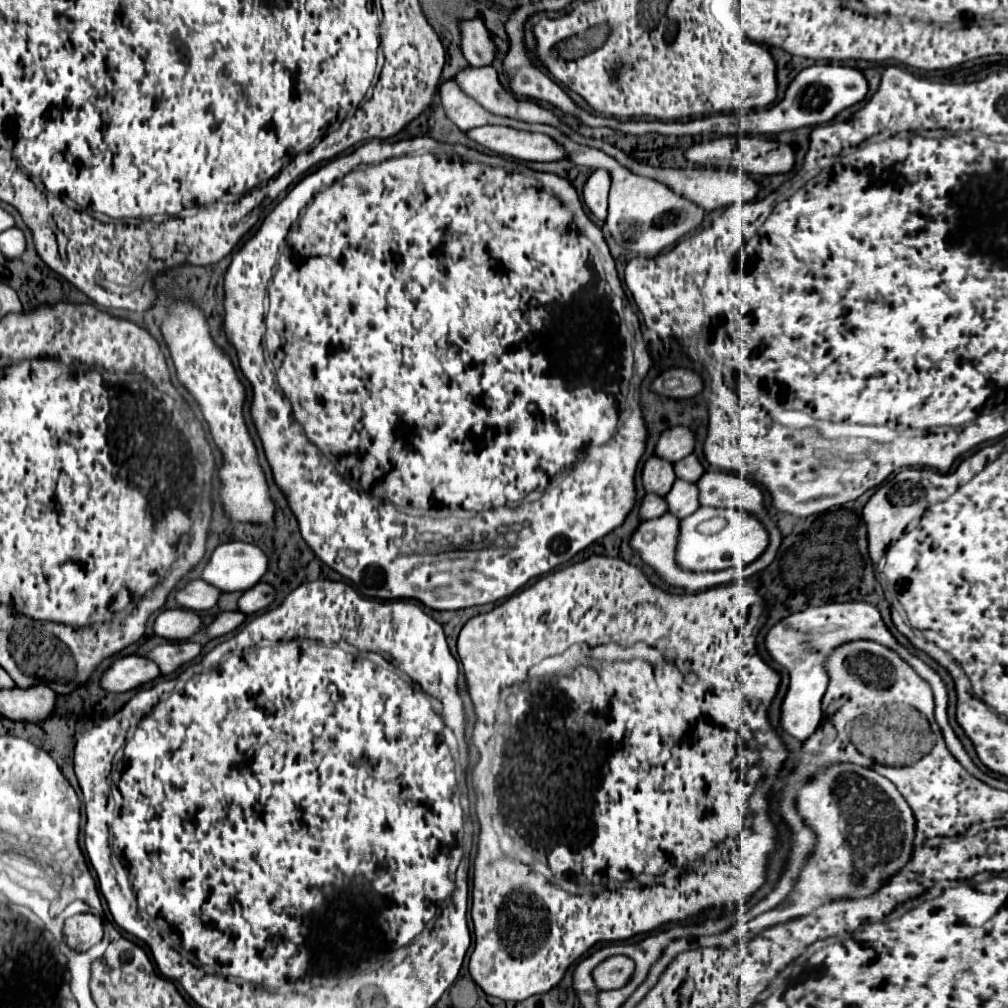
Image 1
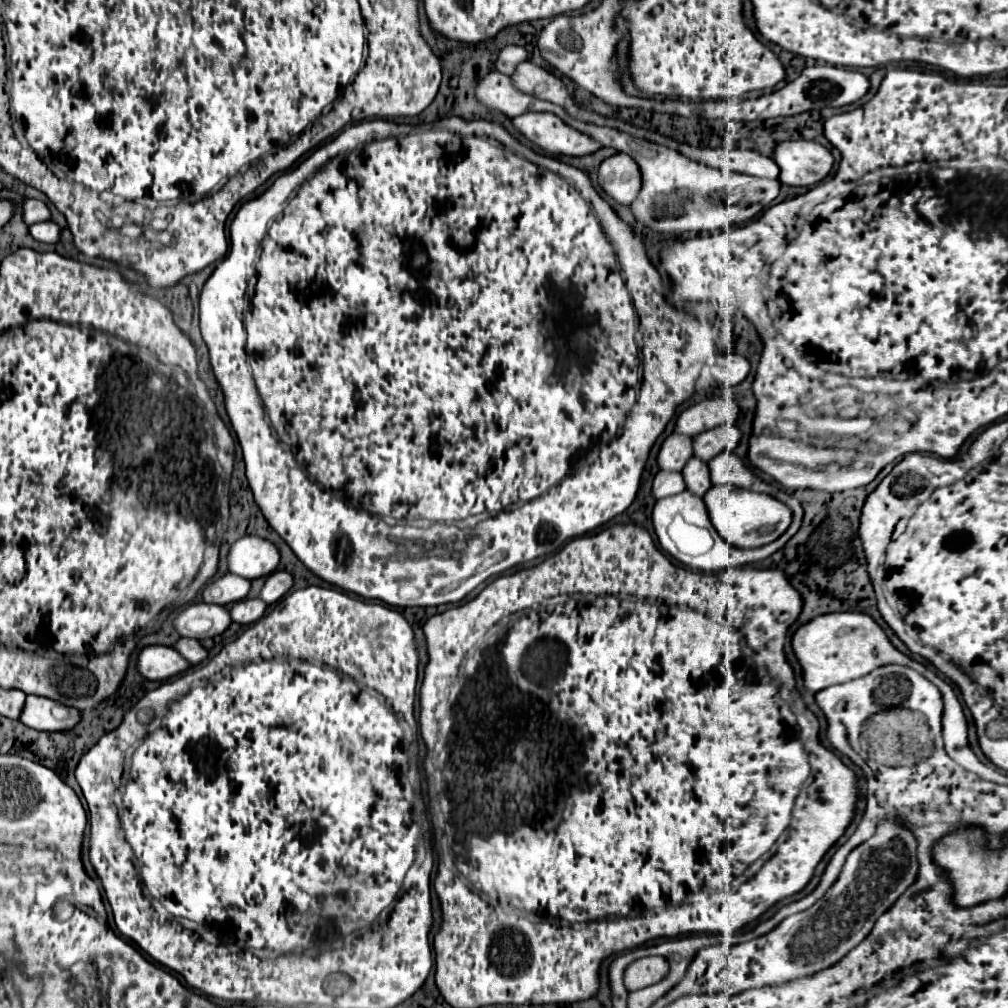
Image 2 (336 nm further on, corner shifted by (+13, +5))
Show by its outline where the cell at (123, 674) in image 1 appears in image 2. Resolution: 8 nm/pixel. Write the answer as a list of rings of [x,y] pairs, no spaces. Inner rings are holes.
[[[152,645],[138,655],[138,671],[152,681],[166,681],[186,669],[190,669],[190,663],[174,647]]]

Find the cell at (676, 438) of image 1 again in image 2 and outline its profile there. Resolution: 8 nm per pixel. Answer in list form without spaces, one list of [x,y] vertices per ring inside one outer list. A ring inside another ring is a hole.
[[[724,397],[706,399],[706,401],[700,401],[700,403],[684,409],[680,413],[680,417],[676,419],[674,431],[694,437],[694,435],[714,429],[722,423],[736,423],[738,413],[740,413],[740,409],[734,399],[724,399]]]

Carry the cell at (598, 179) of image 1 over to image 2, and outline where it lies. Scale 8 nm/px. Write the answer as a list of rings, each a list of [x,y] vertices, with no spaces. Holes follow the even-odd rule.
[[[626,153],[608,157],[598,169],[598,179],[604,191],[624,205],[634,201],[634,195],[638,195],[638,189],[642,187],[642,173],[638,163]]]

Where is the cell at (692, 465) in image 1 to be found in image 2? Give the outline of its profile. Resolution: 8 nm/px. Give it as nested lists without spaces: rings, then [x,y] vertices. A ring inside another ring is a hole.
[[[720,425],[694,437],[694,455],[702,461],[710,461],[722,451],[734,451],[742,439],[742,431],[736,425]]]

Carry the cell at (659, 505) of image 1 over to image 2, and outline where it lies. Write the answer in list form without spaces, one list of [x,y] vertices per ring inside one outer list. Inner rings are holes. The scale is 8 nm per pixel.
[[[658,471],[656,477],[654,477],[654,487],[652,487],[652,493],[656,499],[662,499],[662,497],[668,497],[668,495],[676,495],[676,493],[682,493],[686,487],[684,487],[684,477],[682,473],[670,473],[670,471]]]

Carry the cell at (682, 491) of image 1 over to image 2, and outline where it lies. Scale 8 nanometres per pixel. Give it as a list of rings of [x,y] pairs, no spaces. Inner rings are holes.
[[[692,457],[686,467],[682,469],[682,475],[686,479],[686,489],[698,497],[702,497],[710,487],[712,487],[712,481],[710,481],[710,471],[708,471],[708,463],[698,459],[698,457]]]

